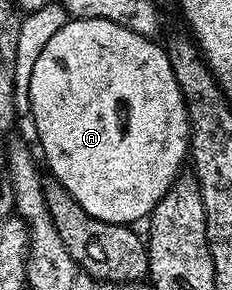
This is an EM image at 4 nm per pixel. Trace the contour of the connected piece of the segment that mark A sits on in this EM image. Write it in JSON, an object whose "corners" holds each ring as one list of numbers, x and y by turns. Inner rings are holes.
{"corners":[[71,19,49,41,45,49,41,49,41,57,33,65,33,77,25,80,27,99,31,102,31,119,35,122,35,135,39,138,39,147,43,150,43,159,47,162,50,178,57,180,93,217,110,223,138,224,138,219,146,220,151,210,165,197,165,193,173,185,175,176,184,170,183,159,189,155,191,122,187,119,187,110,181,89,177,85,177,77,173,77,173,65,169,61,166,50,155,44,154,38,138,35,121,25,113,25,113,21,104,19]]}

